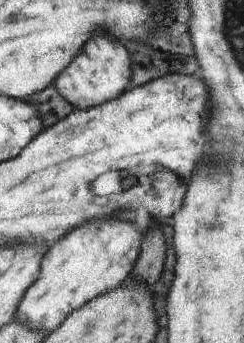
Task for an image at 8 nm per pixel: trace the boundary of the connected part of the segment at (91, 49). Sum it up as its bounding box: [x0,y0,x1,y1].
[55,34,131,108]

